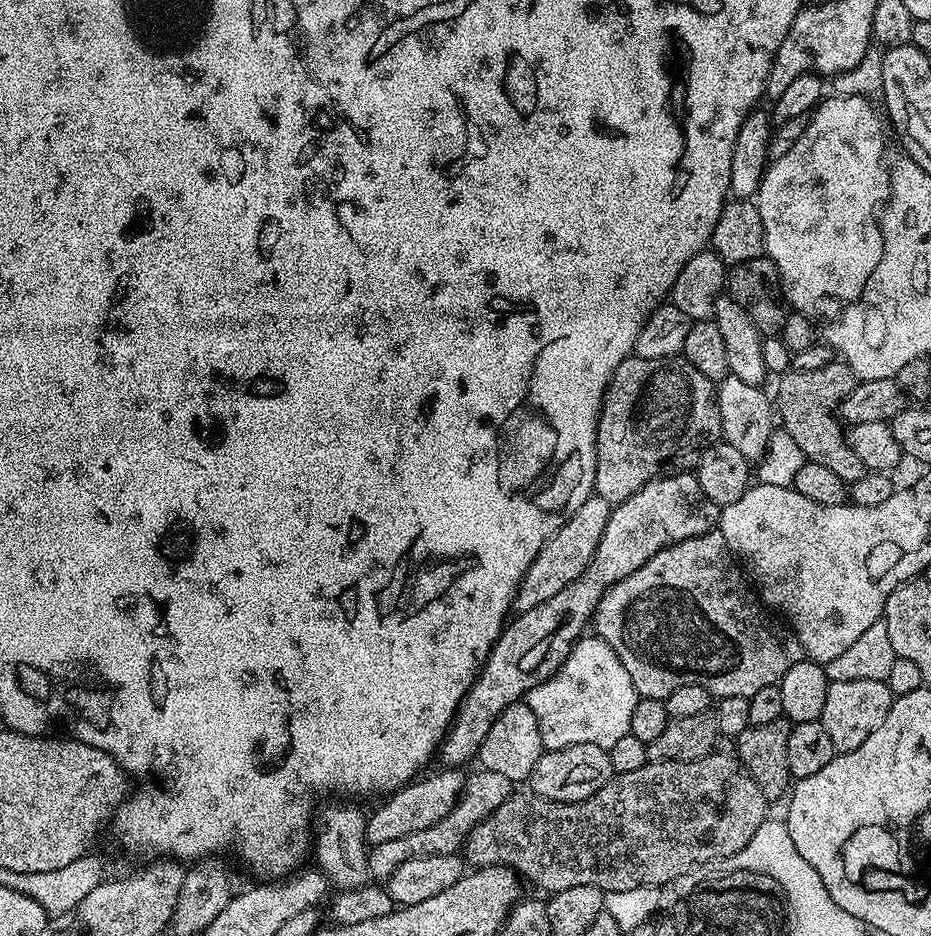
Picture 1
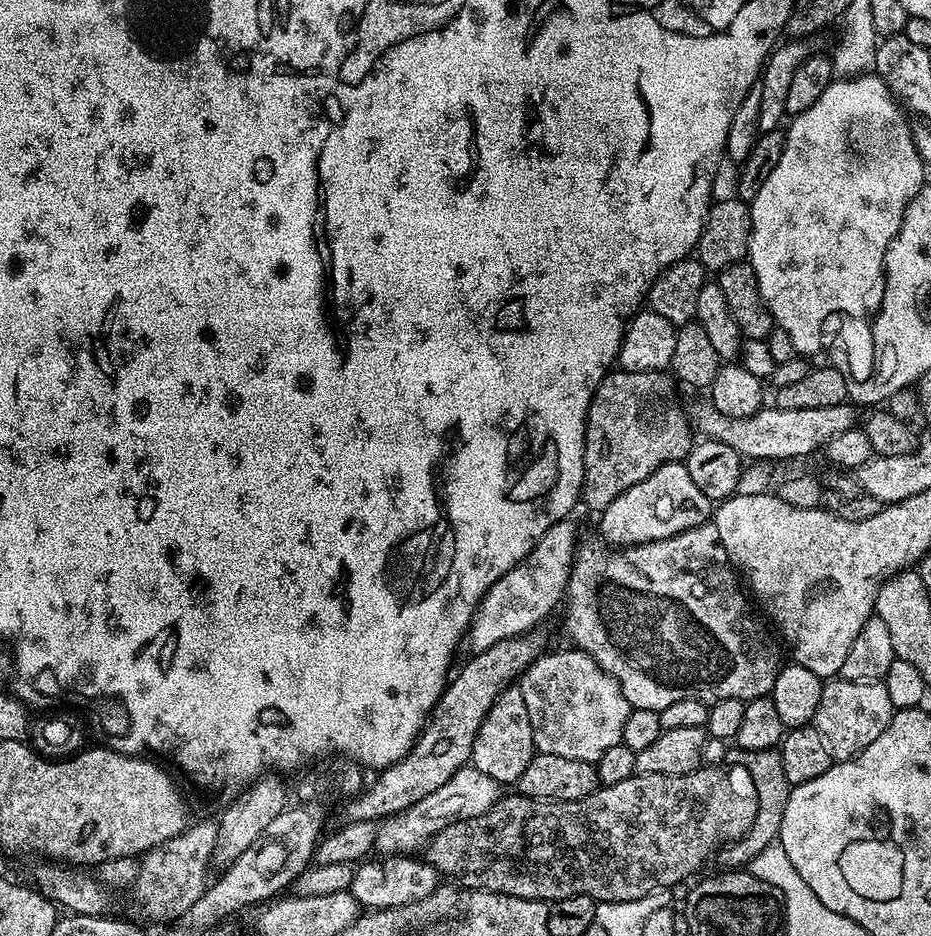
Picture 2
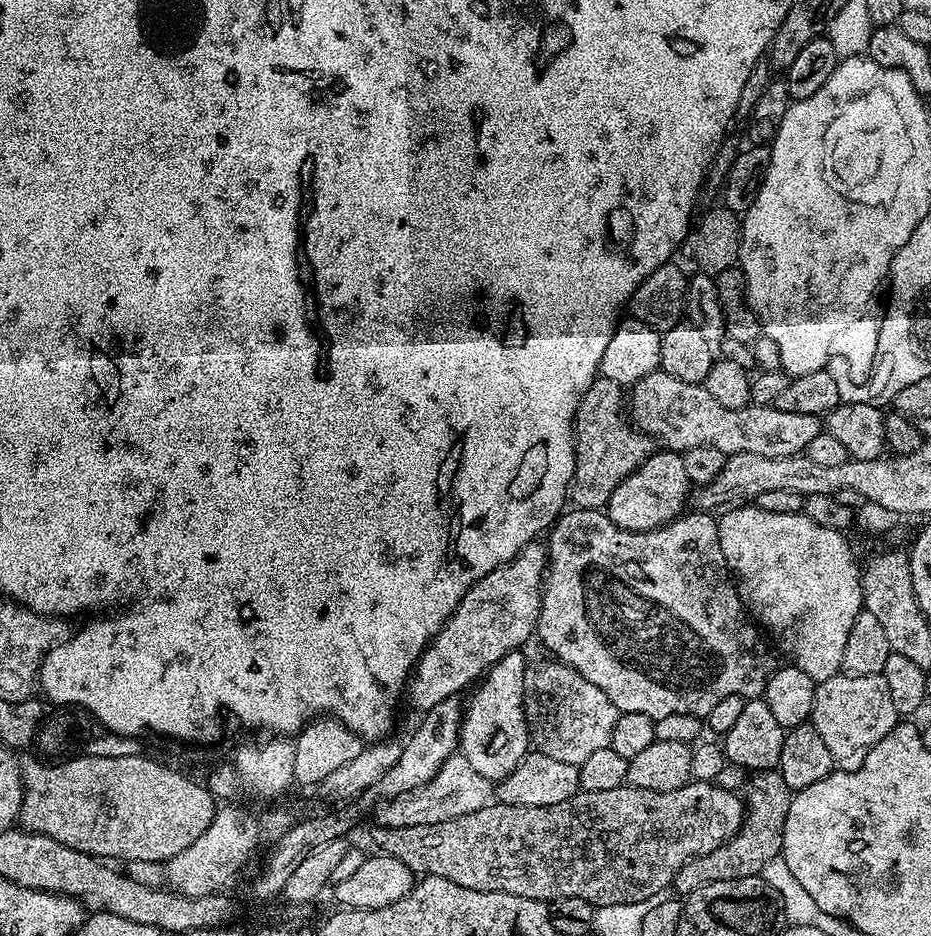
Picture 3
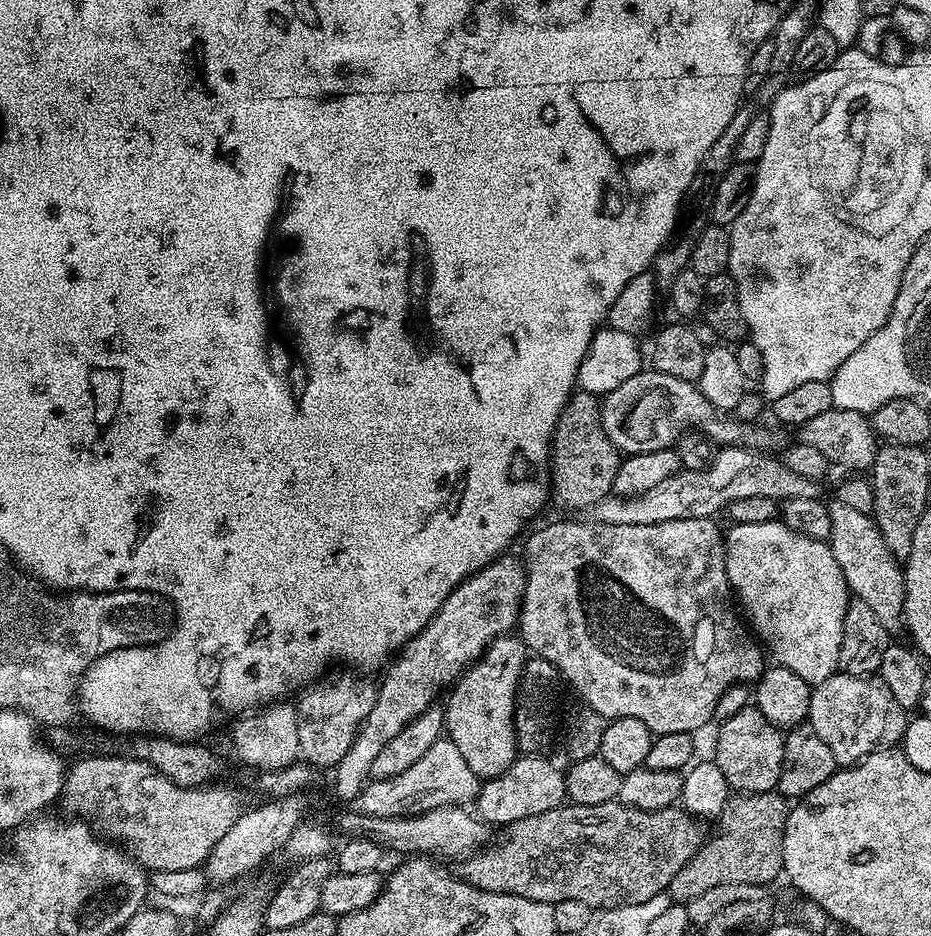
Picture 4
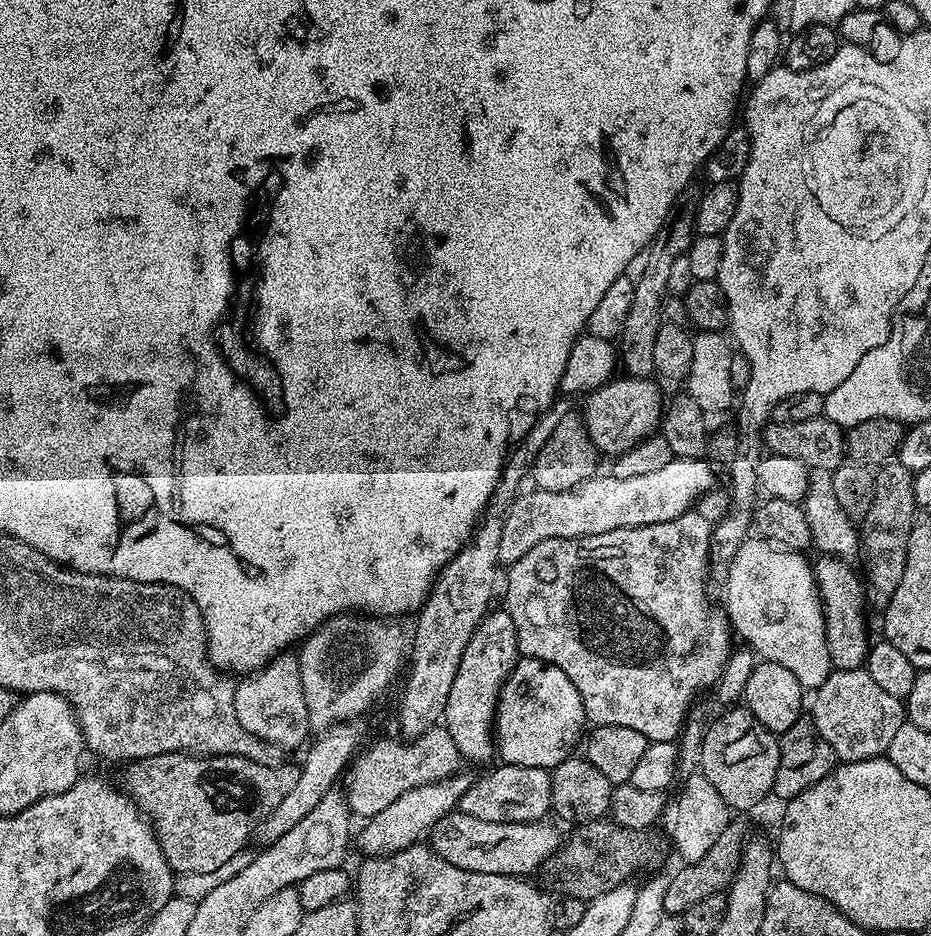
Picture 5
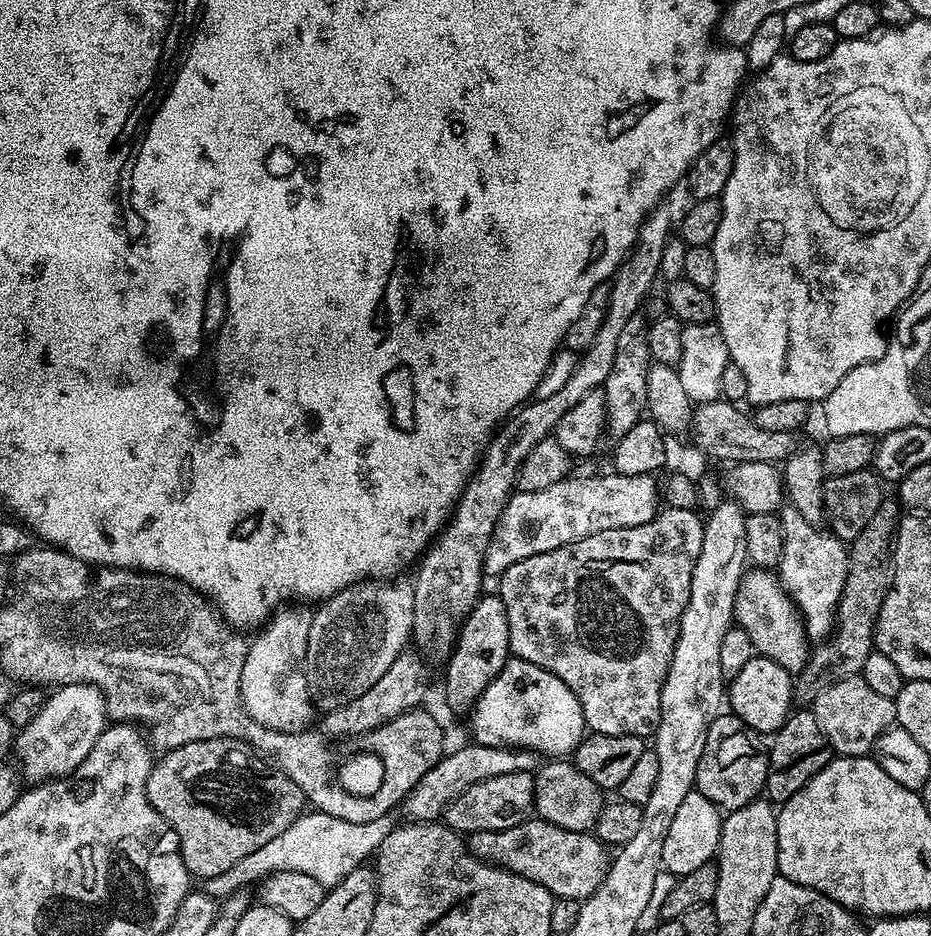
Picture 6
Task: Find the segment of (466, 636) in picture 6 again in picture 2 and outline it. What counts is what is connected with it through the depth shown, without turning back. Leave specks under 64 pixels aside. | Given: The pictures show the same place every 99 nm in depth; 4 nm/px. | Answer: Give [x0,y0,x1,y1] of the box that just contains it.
[471,686,537,786]

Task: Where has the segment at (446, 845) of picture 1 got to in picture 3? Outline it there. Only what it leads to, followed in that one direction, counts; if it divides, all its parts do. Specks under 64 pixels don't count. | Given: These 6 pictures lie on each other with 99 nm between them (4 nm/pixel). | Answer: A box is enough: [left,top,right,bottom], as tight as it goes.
[375,754,494,828]

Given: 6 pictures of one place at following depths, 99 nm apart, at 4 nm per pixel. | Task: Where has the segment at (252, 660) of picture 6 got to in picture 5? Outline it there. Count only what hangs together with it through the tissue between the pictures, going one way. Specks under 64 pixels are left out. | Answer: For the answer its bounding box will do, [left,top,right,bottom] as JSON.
[234,654,310,750]

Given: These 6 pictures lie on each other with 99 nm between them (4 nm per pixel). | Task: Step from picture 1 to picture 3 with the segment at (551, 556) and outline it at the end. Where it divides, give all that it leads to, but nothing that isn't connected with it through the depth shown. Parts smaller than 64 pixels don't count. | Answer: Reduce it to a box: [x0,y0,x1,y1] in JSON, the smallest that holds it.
[406,542,548,713]

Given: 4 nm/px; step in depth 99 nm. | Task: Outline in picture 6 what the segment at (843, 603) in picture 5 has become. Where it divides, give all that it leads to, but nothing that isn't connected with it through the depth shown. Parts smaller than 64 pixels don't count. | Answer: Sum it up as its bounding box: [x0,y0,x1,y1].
[778,507,848,641]

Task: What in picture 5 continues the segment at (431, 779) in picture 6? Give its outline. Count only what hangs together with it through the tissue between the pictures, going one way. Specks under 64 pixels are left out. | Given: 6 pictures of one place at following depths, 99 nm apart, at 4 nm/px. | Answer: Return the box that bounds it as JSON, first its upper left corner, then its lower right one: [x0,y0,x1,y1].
[354,770,473,857]

